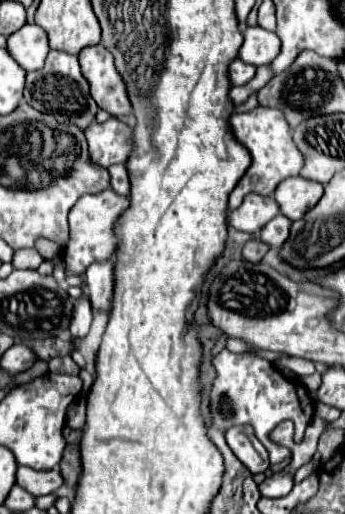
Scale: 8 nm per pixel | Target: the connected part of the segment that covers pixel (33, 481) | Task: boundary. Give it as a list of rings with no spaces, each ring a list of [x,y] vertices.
[[[18,467],[16,483],[20,483],[22,489],[26,489],[34,497],[38,497],[38,495],[54,493],[64,481],[62,481],[62,475],[60,475],[58,469],[36,471],[36,469],[30,469],[30,467]]]

